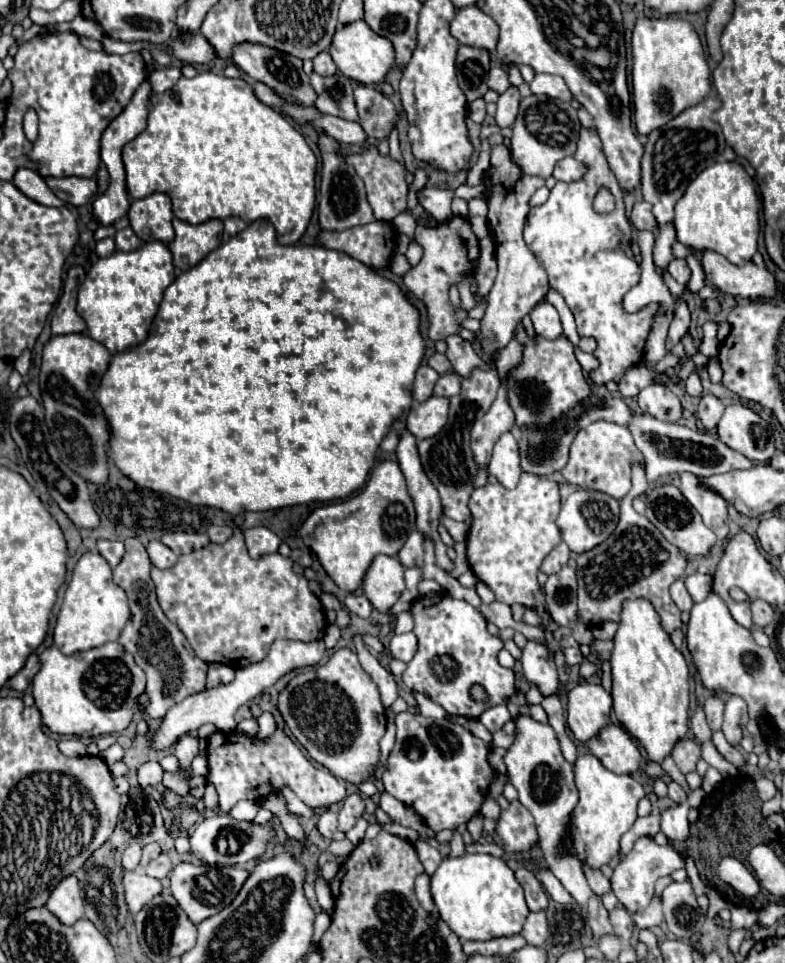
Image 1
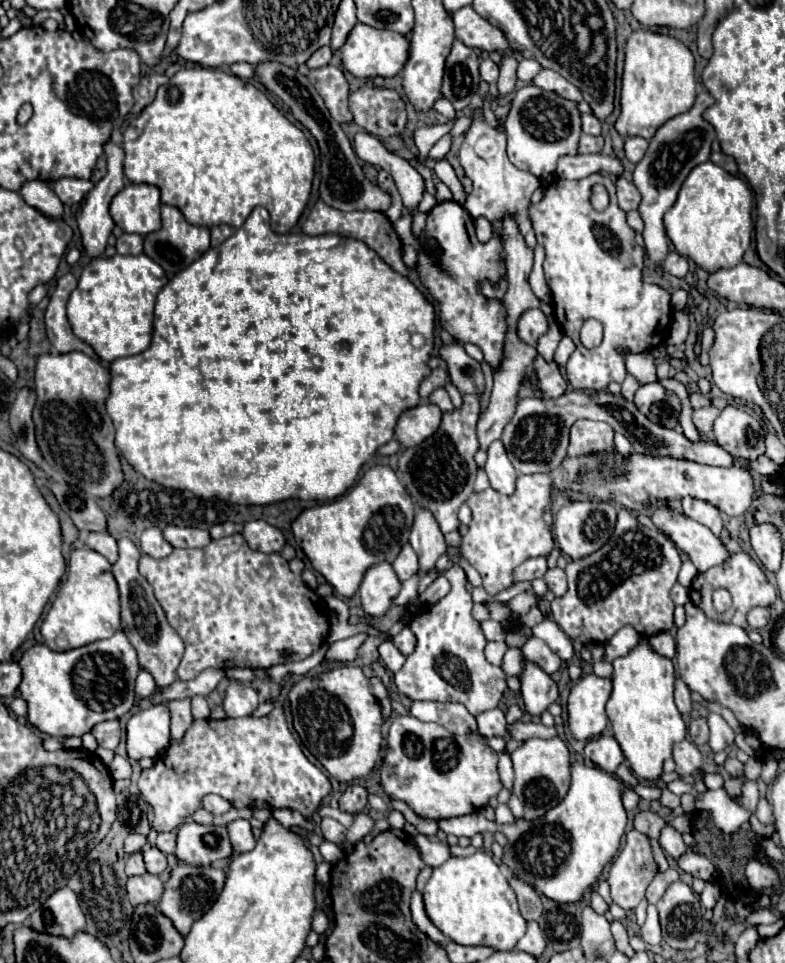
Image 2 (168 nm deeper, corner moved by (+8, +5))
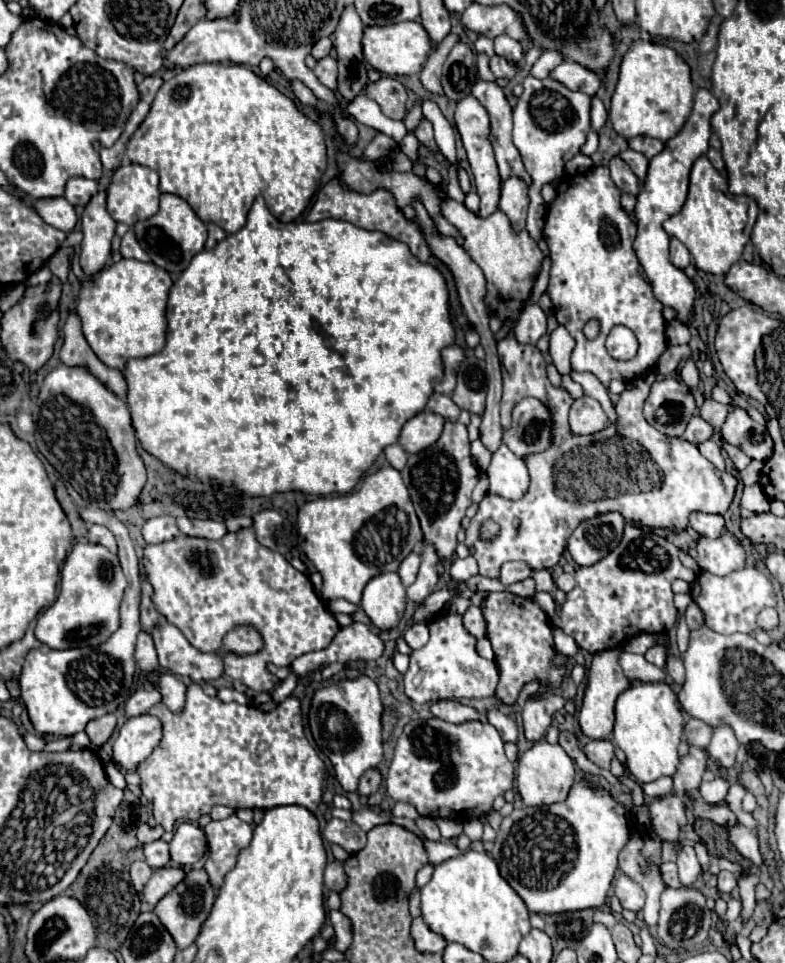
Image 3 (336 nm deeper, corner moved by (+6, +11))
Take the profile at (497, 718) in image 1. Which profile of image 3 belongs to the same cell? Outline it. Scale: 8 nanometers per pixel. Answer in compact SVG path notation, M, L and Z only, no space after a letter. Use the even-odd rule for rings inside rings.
M490 710L488 712L488 722L500 732L500 736L504 738L504 742L516 742L518 740L518 728L514 718L506 716L500 710Z

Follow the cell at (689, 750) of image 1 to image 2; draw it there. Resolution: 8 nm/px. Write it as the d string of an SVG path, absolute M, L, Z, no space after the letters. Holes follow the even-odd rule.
M682 740L682 742L674 744L672 758L676 762L676 772L678 774L692 774L696 768L702 766L702 756L690 740Z

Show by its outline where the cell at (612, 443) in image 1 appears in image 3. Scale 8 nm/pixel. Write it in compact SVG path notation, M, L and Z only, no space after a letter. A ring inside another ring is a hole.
M582 396L574 400L570 408L570 428L574 434L594 434L608 426L608 416L604 414L600 402Z

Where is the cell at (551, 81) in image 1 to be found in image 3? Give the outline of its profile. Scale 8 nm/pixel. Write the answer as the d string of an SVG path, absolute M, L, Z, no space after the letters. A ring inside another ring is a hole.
M562 62L552 74L554 80L562 82L570 90L582 90L588 96L594 96L600 88L600 78L586 66L578 66L578 62Z

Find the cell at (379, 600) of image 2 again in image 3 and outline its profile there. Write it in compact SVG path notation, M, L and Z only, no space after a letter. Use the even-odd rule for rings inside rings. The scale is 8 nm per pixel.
M396 572L372 578L362 594L362 610L378 630L398 626L406 610L406 588Z

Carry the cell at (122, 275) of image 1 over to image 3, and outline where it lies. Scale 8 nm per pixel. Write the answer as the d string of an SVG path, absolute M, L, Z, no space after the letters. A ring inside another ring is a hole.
M80 249L74 250L71 268L81 284L76 312L94 354L98 354L106 366L116 370L124 370L130 358L158 354L166 344L166 302L172 286L168 272L152 262L146 264L124 258L88 278L82 274L79 256Z

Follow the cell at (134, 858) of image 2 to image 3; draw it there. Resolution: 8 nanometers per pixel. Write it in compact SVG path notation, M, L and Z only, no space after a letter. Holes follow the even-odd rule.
M137 860L132 864L130 868L130 878L132 878L132 884L138 892L138 896L142 898L142 888L144 884L150 880L150 874L152 874L152 868L148 866L145 860Z

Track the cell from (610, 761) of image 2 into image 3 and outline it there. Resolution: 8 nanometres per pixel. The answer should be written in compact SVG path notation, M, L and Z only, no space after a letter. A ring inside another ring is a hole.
M590 740L582 752L586 754L586 758L590 762L594 762L598 768L608 770L610 768L610 760L614 758L614 744L610 740Z

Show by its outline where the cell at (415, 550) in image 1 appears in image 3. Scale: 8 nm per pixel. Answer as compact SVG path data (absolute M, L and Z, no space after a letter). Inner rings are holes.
M412 552L398 568L398 576L402 578L402 584L404 586L410 586L418 574L418 566L420 566L420 554Z

